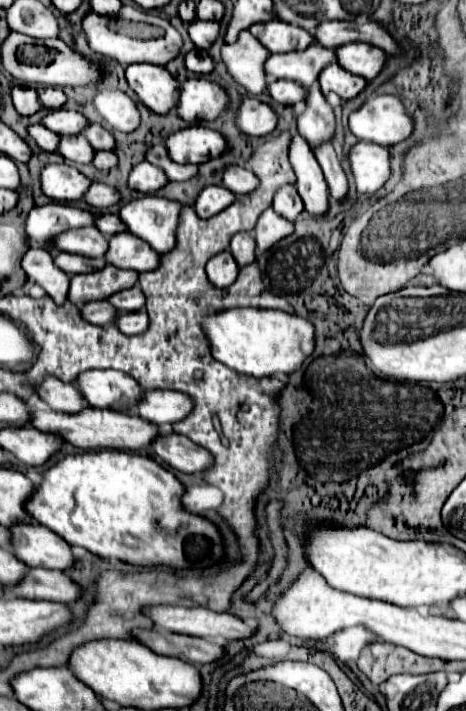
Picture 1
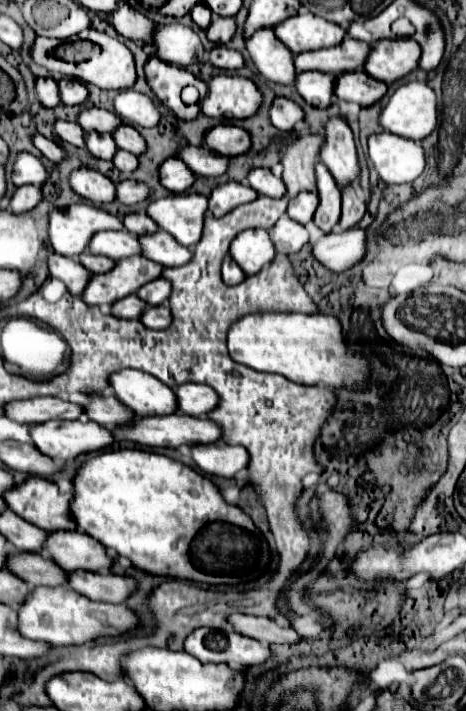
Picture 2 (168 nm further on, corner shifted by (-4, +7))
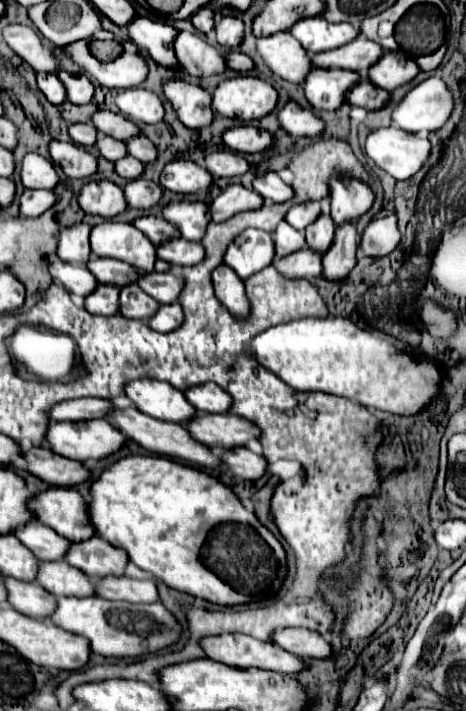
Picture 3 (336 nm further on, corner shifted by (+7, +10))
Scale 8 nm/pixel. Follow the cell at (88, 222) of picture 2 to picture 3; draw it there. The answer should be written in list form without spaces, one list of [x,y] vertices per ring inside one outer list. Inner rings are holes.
[[[74,225],[60,231],[58,237],[58,257],[68,263],[84,263],[90,257],[90,227],[88,225]]]

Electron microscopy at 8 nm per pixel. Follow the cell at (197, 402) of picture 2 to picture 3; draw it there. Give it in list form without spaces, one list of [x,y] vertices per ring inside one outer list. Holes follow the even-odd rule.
[[[216,383],[196,385],[184,391],[186,399],[198,409],[206,413],[228,413],[232,407],[232,397],[228,391],[220,389]]]

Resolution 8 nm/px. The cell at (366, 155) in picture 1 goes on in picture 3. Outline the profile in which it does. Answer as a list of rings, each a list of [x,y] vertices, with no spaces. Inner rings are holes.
[[[400,127],[376,129],[366,139],[368,157],[396,181],[410,179],[428,161],[432,145]]]

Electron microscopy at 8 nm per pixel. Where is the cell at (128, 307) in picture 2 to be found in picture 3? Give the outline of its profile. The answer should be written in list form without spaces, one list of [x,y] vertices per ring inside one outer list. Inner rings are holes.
[[[136,283],[124,287],[120,293],[120,315],[128,319],[148,321],[148,317],[156,313],[156,307],[160,307],[160,303],[148,297],[148,293],[144,293]]]

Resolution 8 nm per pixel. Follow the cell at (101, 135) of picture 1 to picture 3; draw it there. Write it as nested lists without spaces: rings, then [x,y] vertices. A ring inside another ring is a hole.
[[[134,137],[128,143],[128,153],[136,159],[140,159],[142,163],[152,163],[156,161],[156,147],[152,145],[152,141],[148,141],[148,137]]]

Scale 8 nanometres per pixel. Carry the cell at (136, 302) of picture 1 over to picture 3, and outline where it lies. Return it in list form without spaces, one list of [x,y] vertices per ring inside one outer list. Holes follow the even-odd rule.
[[[154,271],[144,275],[138,281],[138,285],[148,295],[152,295],[158,303],[176,303],[180,297],[180,289],[184,289],[184,279],[174,271],[168,271],[168,273]]]

